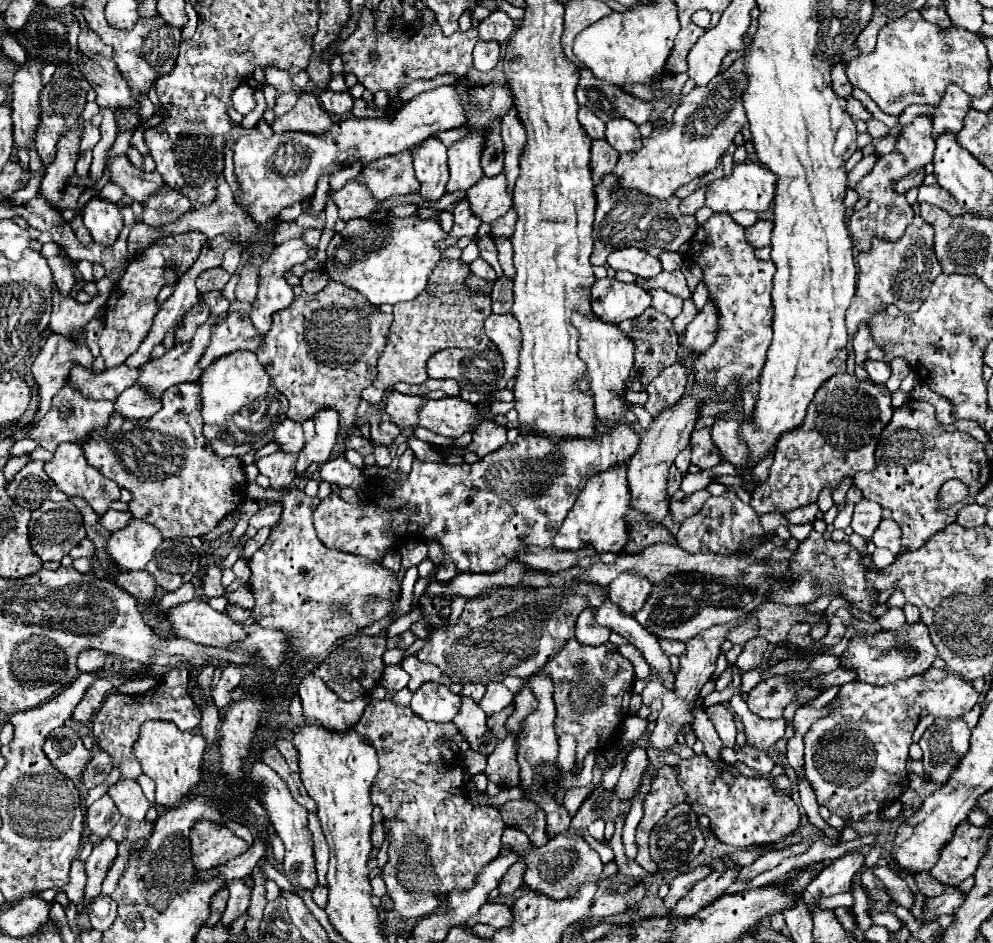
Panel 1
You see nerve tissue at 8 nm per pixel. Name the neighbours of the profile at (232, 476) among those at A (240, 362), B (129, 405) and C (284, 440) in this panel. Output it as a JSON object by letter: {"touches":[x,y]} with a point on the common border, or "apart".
{"A":{"touches":[202,430]},"B":{"touches":[140,419]},"C":"apart"}

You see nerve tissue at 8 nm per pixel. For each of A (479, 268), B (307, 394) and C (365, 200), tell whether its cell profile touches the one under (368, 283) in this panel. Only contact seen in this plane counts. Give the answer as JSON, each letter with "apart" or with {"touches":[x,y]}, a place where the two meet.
{"A":"apart","B":{"touches":[348,287]},"C":{"touches":[355,218]}}

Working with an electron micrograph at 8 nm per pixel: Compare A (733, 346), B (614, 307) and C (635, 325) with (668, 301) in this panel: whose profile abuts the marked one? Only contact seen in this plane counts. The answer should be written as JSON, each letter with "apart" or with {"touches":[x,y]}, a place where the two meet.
{"A":"apart","B":{"touches":[651,298]},"C":{"touches":[661,312]}}

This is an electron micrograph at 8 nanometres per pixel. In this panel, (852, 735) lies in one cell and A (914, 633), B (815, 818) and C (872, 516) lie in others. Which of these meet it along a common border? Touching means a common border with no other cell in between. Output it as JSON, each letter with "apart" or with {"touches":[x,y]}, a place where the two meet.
{"A":{"touches":[893,681]},"B":{"touches":[814,791]},"C":"apart"}

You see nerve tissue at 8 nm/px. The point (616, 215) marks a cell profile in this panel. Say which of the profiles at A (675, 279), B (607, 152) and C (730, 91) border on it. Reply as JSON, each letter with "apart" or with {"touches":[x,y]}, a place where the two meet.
{"A":"apart","B":{"touches":[602,179]},"C":{"touches":[645,194]}}

